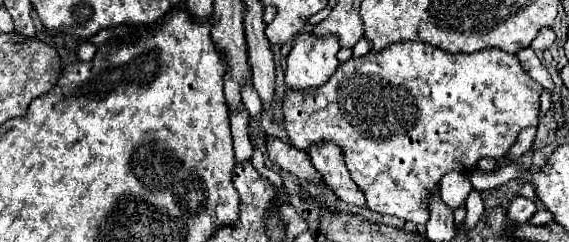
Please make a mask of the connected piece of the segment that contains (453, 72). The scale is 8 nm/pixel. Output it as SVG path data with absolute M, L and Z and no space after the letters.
M401 42L401 44L389 46L381 52L371 52L371 54L365 54L361 58L351 58L349 62L339 64L335 74L321 88L303 90L303 92L287 92L285 102L283 102L283 112L285 112L285 128L289 134L289 140L301 152L307 152L315 142L333 142L343 150L347 170L351 172L351 178L355 180L355 184L365 192L369 210L375 210L379 214L393 214L401 220L411 220L417 226L425 226L429 220L429 200L427 198L433 196L433 192L439 192L441 176L447 172L453 172L453 170L463 172L463 174L469 170L473 172L477 168L477 160L481 160L485 156L493 156L497 160L503 158L507 154L507 150L515 144L517 134L523 128L539 124L539 96L541 96L541 92L543 92L543 86L539 82L535 82L525 72L519 58L515 54L503 52L499 48L487 48L487 50L479 50L473 54L447 54L447 52L441 52L425 42Z

